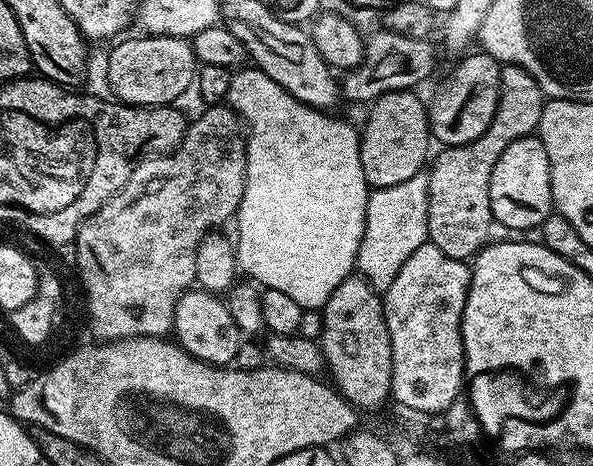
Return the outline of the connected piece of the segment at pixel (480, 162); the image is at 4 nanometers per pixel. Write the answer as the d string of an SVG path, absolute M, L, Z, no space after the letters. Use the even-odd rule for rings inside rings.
M505 64L502 67L502 92L498 98L498 108L494 114L492 125L476 141L465 143L459 147L446 147L438 156L435 154L432 159L432 166L428 171L428 219L427 233L429 242L453 259L463 261L473 260L474 256L486 246L491 238L490 227L494 223L494 214L490 208L490 182L492 181L492 169L496 161L500 161L500 153L525 135L533 135L540 125L542 110L546 104L547 96L542 94L540 85L532 73L520 65Z

